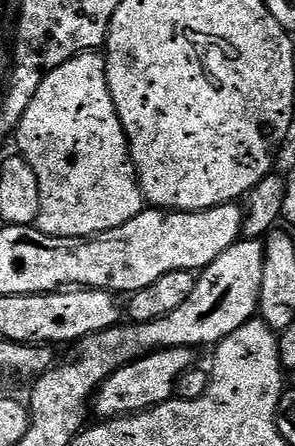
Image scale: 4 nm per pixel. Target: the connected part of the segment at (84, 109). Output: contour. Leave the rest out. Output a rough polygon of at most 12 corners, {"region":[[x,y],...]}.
{"region":[[87,53],[18,123],[36,226],[88,239],[144,210],[106,80]]}

